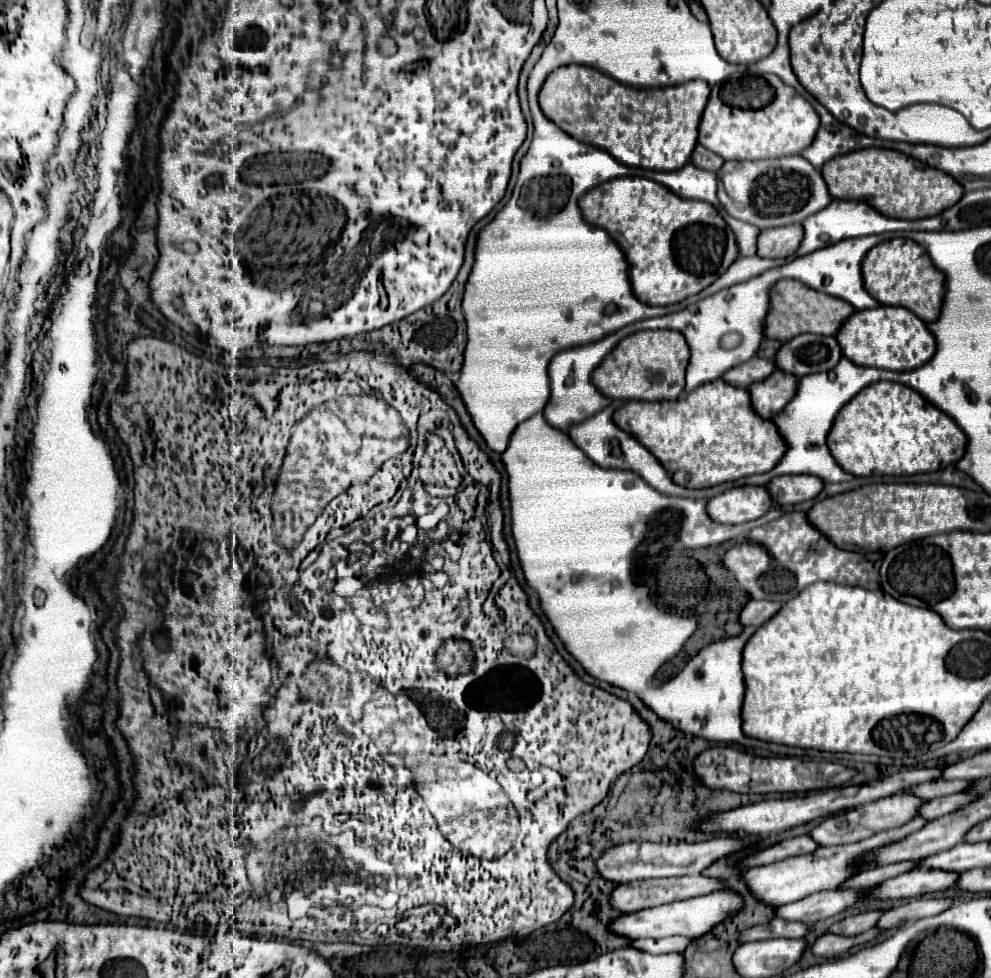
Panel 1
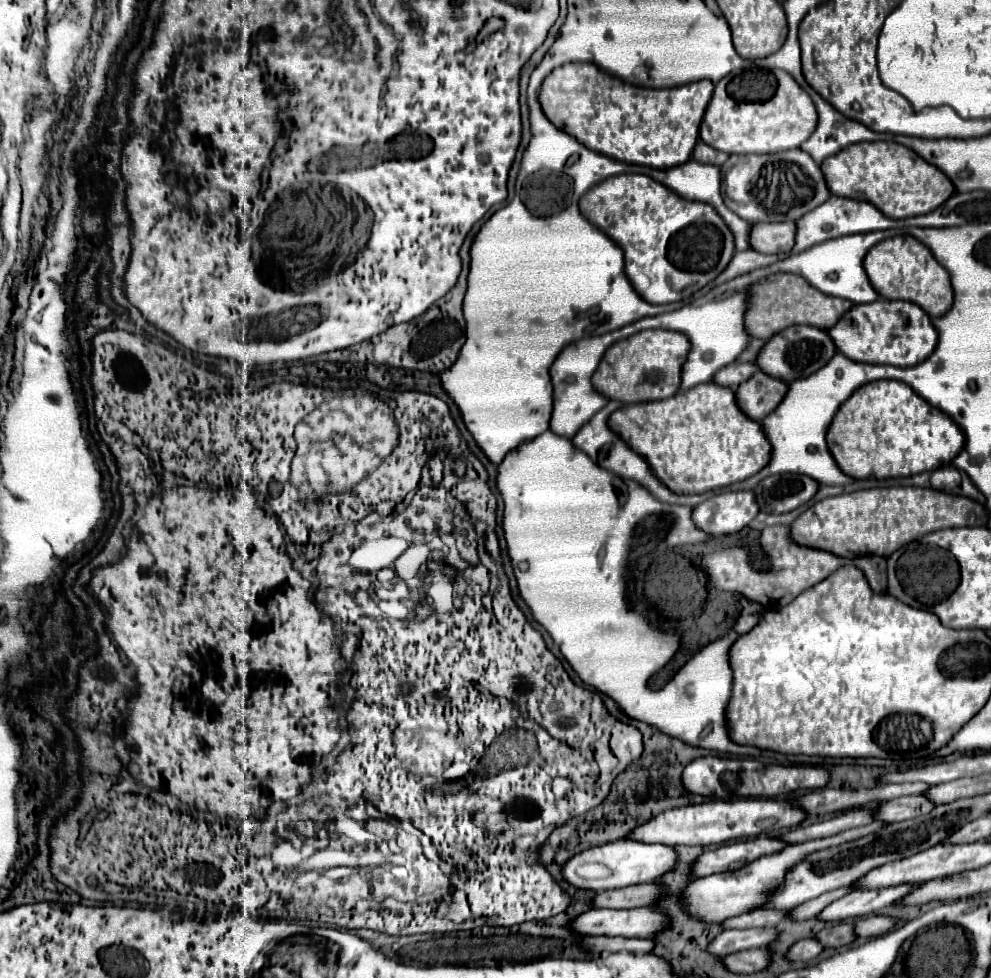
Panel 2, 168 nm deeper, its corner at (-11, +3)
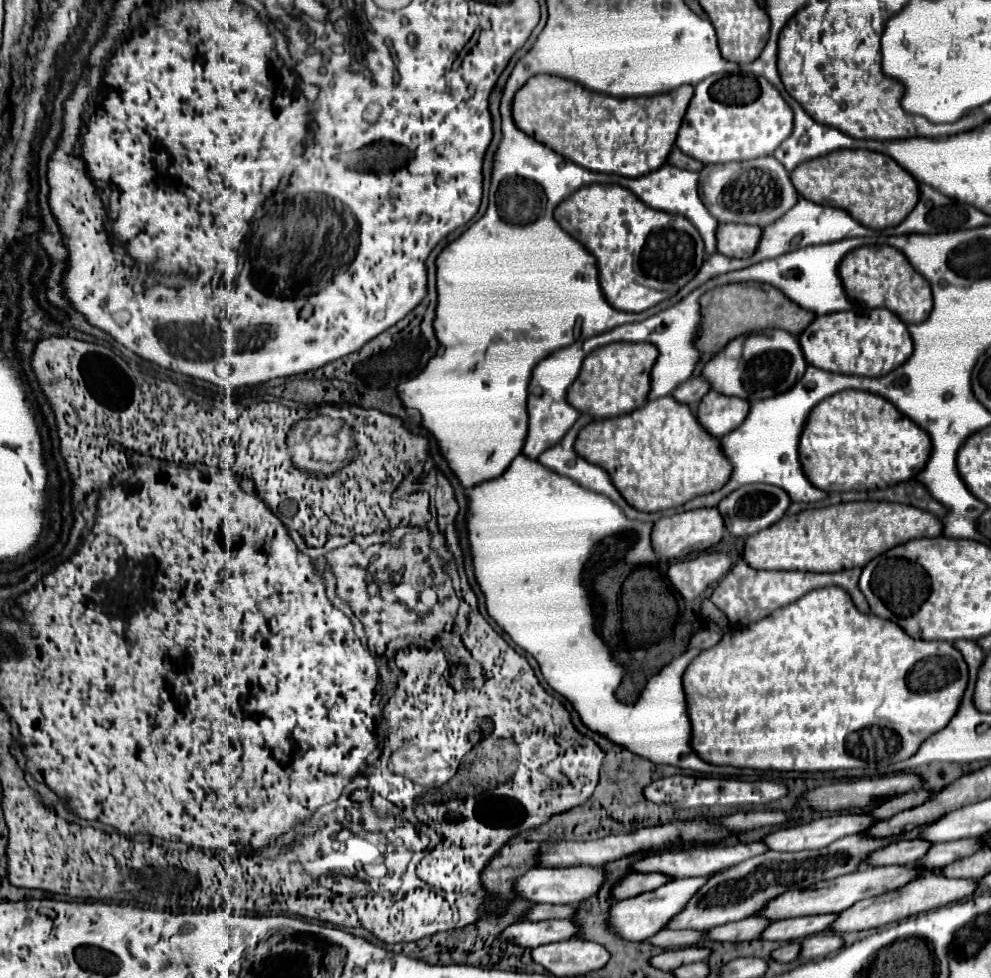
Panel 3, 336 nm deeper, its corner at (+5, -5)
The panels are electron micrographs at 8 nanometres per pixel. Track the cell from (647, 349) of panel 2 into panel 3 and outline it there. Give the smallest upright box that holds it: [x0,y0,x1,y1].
[568,343,658,417]

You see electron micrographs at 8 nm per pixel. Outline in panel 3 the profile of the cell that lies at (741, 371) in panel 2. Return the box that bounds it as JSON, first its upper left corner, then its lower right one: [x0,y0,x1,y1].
[672,377,712,407]

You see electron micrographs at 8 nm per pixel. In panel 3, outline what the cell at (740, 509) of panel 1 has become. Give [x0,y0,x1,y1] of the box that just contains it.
[652,507,726,559]

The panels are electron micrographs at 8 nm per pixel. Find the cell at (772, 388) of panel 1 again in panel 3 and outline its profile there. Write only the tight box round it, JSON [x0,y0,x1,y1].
[698,391,750,437]

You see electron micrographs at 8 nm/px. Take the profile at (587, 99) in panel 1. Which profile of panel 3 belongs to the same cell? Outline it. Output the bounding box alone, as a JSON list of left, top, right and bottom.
[512,75,694,177]

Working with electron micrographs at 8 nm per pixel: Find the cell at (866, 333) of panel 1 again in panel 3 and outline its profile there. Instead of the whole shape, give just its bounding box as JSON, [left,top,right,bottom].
[800,307,912,377]

